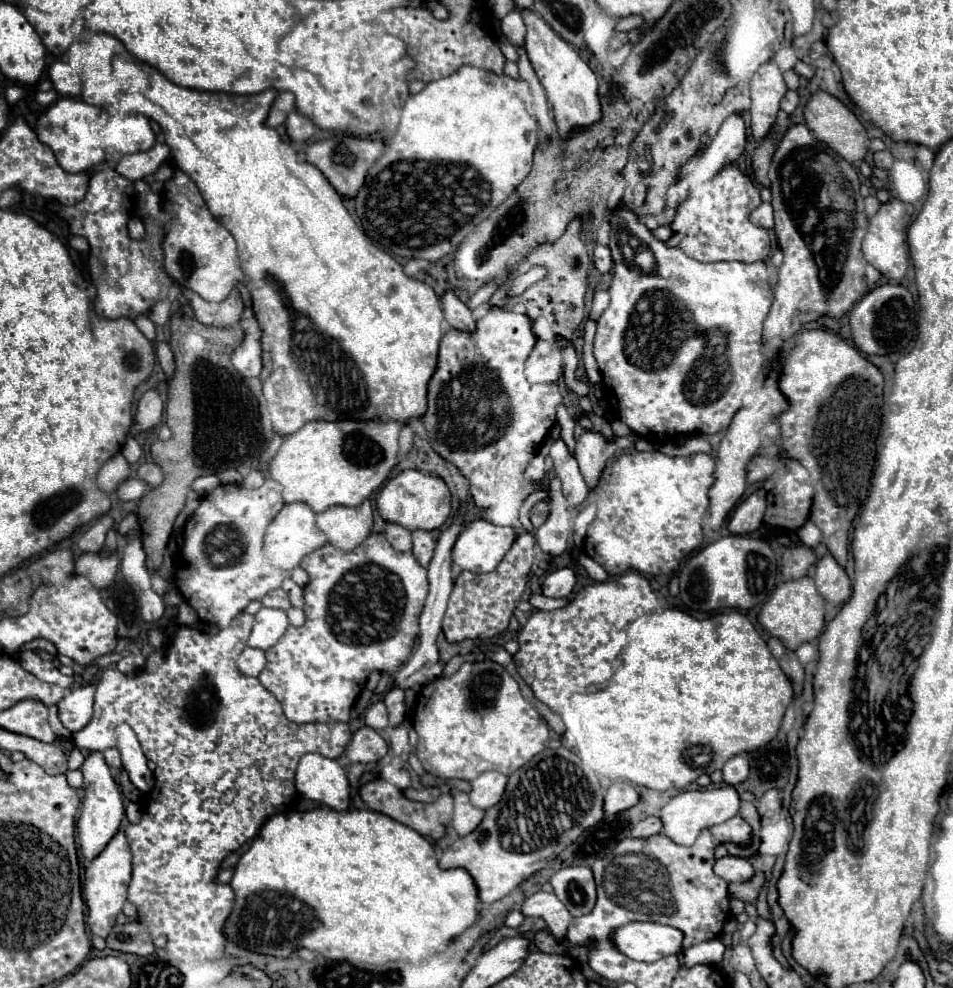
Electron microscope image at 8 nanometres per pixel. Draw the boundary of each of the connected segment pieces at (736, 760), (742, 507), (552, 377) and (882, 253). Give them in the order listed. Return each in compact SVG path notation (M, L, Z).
M736 755L736 757L728 759L728 761L724 763L724 767L722 767L724 783L734 787L734 785L742 783L742 781L748 777L748 771L750 771L750 767L748 767L748 759L746 759L744 755Z
M758 489L734 509L728 521L728 531L734 535L746 535L758 531L762 527L764 511L766 511L766 491Z
M538 339L526 359L526 377L532 383L556 383L562 375L562 353L554 341Z
M892 197L888 203L880 205L878 213L870 219L868 233L862 241L862 253L870 265L874 265L888 281L900 281L908 269L906 246L906 227L910 219L906 219L908 203Z

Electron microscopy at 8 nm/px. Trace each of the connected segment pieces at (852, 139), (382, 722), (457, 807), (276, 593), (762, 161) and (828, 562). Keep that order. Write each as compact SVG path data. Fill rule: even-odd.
M824 91L814 93L804 109L804 117L806 117L806 125L812 131L812 135L816 139L820 139L822 143L826 143L830 149L834 149L842 159L856 163L866 155L868 135L864 133L862 123L856 119L856 115L842 101L838 101L830 93L824 93Z
M376 701L368 707L366 723L376 731L382 731L382 729L388 727L388 709L386 709L384 701Z
M454 791L454 817L452 817L452 827L460 837L472 833L480 821L484 819L484 809L478 809L470 803L468 793Z
M274 589L270 591L264 599L262 599L262 605L264 607L276 607L276 609L290 609L290 599L288 595L282 591L282 589Z
M780 111L776 115L776 123L772 125L770 133L762 139L762 143L754 149L752 153L752 167L754 167L754 175L756 179L764 185L764 187L770 187L770 179L768 179L768 167L770 167L770 159L772 159L772 153L776 151L776 143L780 141L782 137L782 131L786 131L790 127L790 121L788 121L788 115L784 111Z
M830 553L818 561L818 575L814 565L814 581L818 593L832 605L840 605L850 597L848 573Z

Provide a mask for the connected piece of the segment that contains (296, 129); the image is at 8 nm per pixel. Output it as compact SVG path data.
M292 111L286 119L286 133L290 137L292 143L302 143L306 141L308 137L312 137L316 131L316 127L302 115L298 115L296 111Z

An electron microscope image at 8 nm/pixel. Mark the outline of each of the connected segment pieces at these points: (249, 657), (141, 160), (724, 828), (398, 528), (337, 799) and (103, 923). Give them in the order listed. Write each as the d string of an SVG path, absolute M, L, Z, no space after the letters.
M246 647L240 657L238 657L238 669L244 673L244 675L258 675L264 665L266 665L266 655L262 649L256 649L256 647Z
M166 143L162 145L156 145L152 147L150 151L144 151L144 153L132 153L132 155L126 155L118 161L118 173L128 177L130 181L136 181L136 179L142 179L150 173L154 173L162 163L168 163L172 159L170 155L170 147Z
M736 815L736 817L720 823L720 825L714 825L714 827L712 827L712 833L714 833L714 839L716 839L718 843L728 843L728 841L732 841L732 843L746 845L746 843L750 841L752 829L750 829L750 825L748 825L740 815Z
M388 523L386 525L386 531L384 535L388 537L390 545L396 549L396 551L410 551L412 547L412 539L410 539L410 531L398 523Z
M306 753L296 769L296 789L306 799L342 811L350 803L346 771L338 761L318 753Z
M118 831L112 837L112 841L108 841L104 851L96 859L92 859L90 865L86 867L84 899L88 905L88 929L92 931L92 935L106 937L108 929L112 929L112 925L116 923L116 915L122 911L122 905L126 901L126 889L130 881L130 859L132 853L126 843L124 831Z

